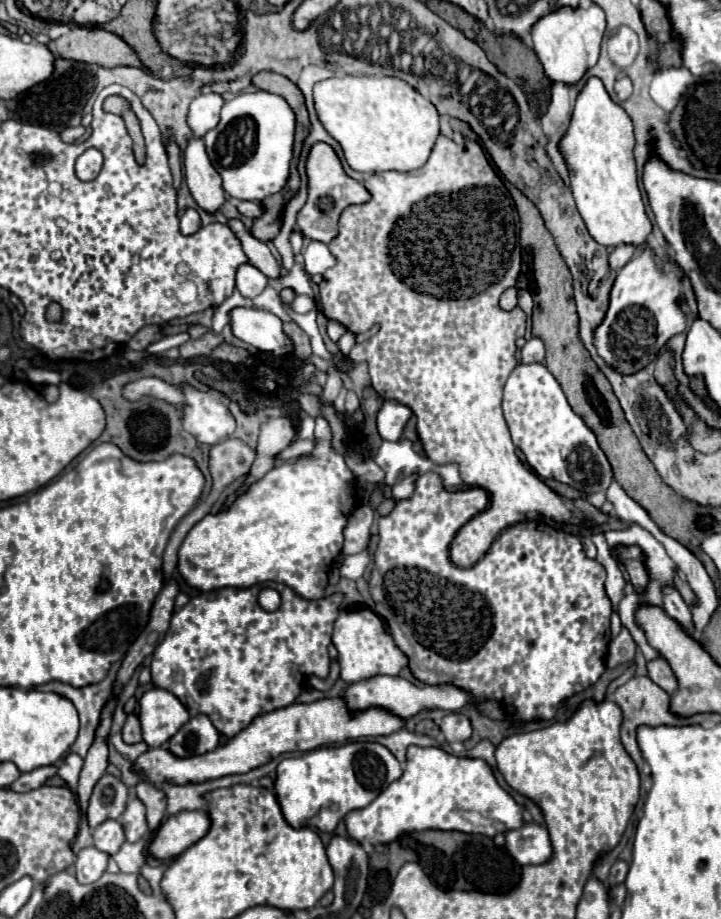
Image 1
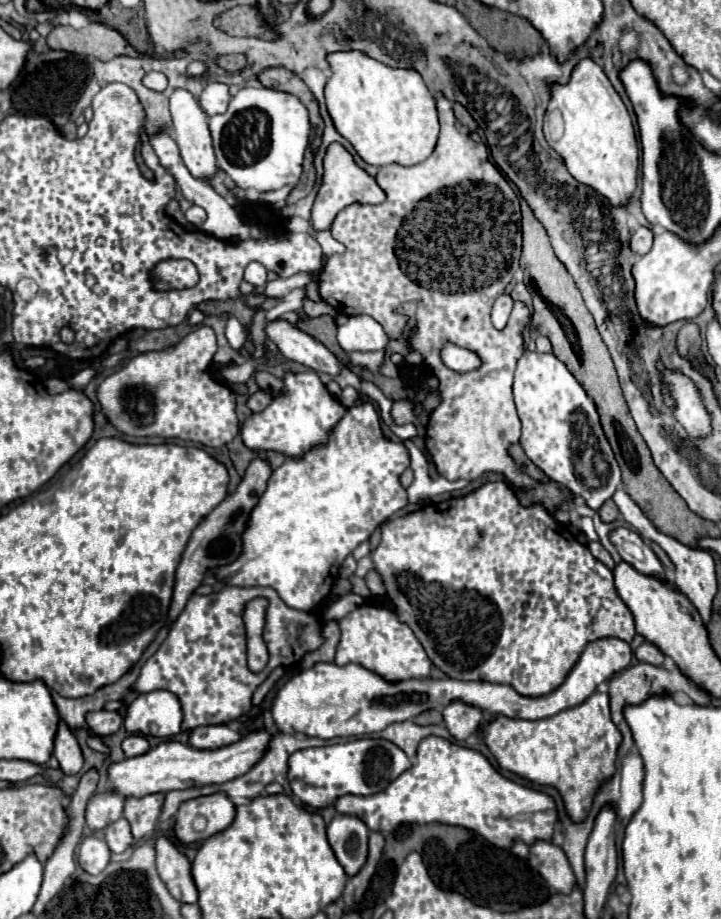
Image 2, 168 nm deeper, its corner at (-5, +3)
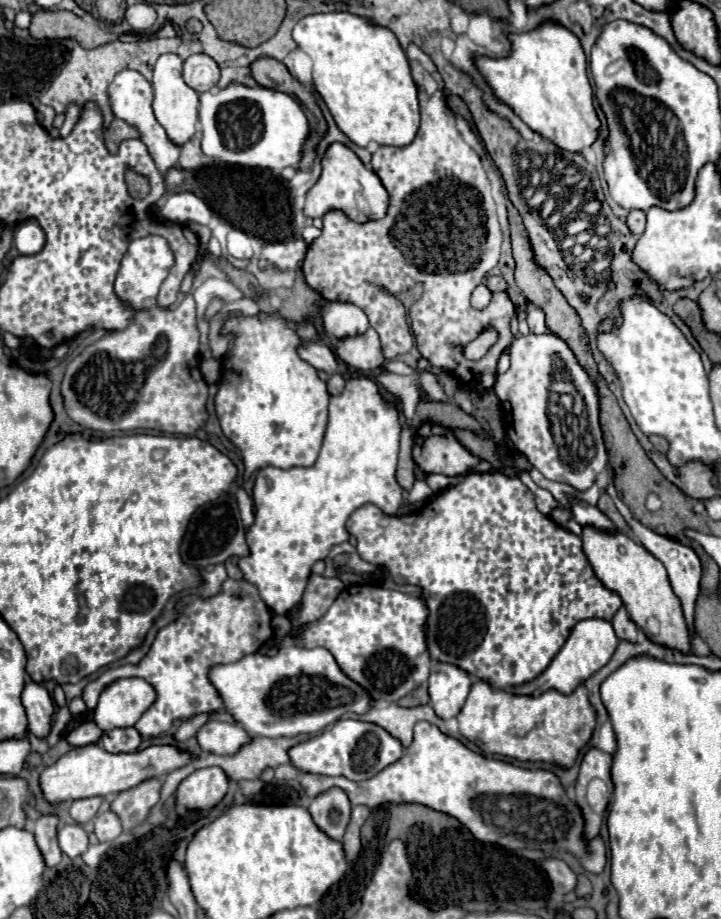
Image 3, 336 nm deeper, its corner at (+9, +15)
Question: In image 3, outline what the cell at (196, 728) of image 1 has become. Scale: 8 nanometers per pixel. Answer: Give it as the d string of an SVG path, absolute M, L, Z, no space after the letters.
M208 721L200 727L196 735L202 751L214 753L214 755L234 755L238 753L252 737L234 723L220 723L220 721Z

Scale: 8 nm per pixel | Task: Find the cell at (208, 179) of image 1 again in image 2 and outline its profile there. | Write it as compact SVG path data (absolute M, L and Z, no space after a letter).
M178 89L172 93L170 97L170 113L172 113L172 137L180 149L182 161L188 167L188 171L194 177L202 177L202 179L210 179L216 175L218 165L214 161L214 149L212 149L212 139L210 139L210 131L208 131L208 117L206 113L200 109L198 101L184 89Z

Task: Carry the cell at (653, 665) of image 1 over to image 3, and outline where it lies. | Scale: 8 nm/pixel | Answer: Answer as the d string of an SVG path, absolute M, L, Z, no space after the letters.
M620 607L616 611L616 615L612 617L612 625L614 625L614 631L616 631L618 639L626 639L626 641L636 641L638 639L638 629L636 629L634 621L628 617L624 607Z

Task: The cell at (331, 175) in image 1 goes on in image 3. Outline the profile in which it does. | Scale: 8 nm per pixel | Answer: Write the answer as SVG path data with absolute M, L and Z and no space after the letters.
M334 143L328 147L322 159L322 175L306 195L304 215L314 219L314 217L324 217L328 211L334 211L334 209L342 211L348 219L356 223L382 219L386 217L386 211L388 211L388 191L380 183L378 175L372 169L368 169L358 159L358 155L342 143Z

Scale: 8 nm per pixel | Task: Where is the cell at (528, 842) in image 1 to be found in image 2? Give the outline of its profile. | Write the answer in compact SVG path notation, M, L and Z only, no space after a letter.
M534 841L534 845L530 845L528 863L544 877L550 889L558 893L572 891L576 877L562 847L554 845L552 841Z

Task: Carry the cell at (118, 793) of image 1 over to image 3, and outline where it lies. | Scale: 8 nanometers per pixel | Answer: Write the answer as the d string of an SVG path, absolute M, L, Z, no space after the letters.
M88 797L88 799L78 799L70 805L70 817L76 821L76 823L86 823L90 821L98 809L102 805L102 797Z

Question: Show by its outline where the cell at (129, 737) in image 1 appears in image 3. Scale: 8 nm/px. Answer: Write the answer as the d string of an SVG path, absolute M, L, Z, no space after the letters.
M134 727L110 729L102 735L102 745L108 753L134 753L140 745L142 737Z

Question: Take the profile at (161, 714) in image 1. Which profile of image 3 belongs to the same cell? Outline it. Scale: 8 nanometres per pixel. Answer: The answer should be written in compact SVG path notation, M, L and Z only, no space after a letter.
M144 678L120 679L100 693L94 709L94 723L102 729L132 727L142 713L156 702L156 690Z

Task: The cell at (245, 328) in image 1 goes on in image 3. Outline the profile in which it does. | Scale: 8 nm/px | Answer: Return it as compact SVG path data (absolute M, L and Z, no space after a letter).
M304 343L300 347L300 357L304 361L308 361L314 369L324 371L328 375L338 373L338 359L336 355L330 351L330 347L326 347L324 343Z

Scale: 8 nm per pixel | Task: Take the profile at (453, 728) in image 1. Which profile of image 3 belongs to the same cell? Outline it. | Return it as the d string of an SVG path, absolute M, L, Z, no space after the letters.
M436 661L430 673L430 705L442 719L456 717L462 709L468 691L472 687L472 677L456 665Z

